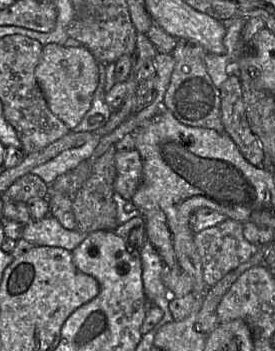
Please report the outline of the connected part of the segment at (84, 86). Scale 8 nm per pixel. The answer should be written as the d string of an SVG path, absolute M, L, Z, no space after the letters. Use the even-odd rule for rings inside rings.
M48 44L43 47L35 78L51 112L73 131L91 108L93 96L99 85L97 60L84 46Z

